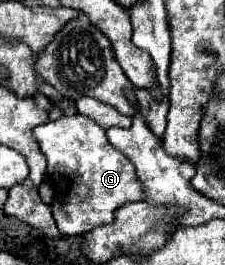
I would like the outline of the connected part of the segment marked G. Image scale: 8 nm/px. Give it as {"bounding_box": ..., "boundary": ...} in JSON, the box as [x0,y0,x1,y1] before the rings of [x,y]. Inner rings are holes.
{"bounding_box":[32,113,146,235],"boundary":[[[80,113],[72,115],[72,117],[62,115],[56,121],[48,121],[44,125],[38,125],[36,129],[32,129],[32,135],[34,135],[36,143],[40,145],[40,151],[48,159],[48,171],[46,173],[48,173],[50,181],[56,185],[58,195],[52,201],[52,213],[54,213],[56,225],[58,225],[62,235],[82,235],[82,233],[92,231],[98,225],[112,223],[114,211],[118,207],[132,203],[132,201],[144,201],[146,199],[146,193],[138,181],[134,165],[118,149],[114,149],[108,143],[106,129],[100,127],[94,119],[80,115]]]}

